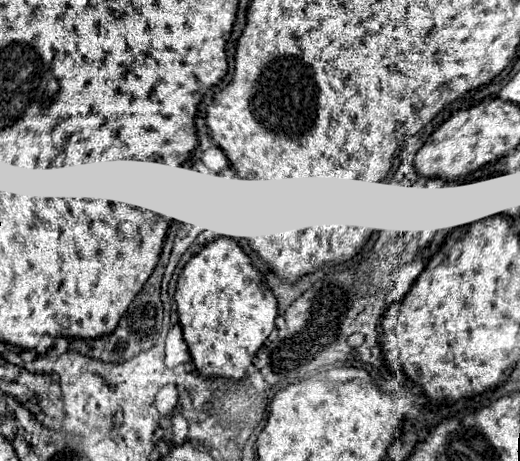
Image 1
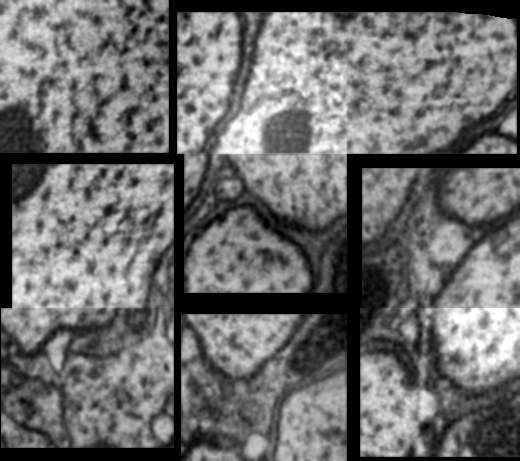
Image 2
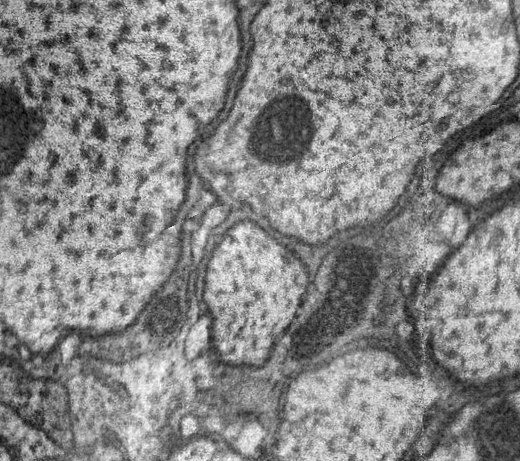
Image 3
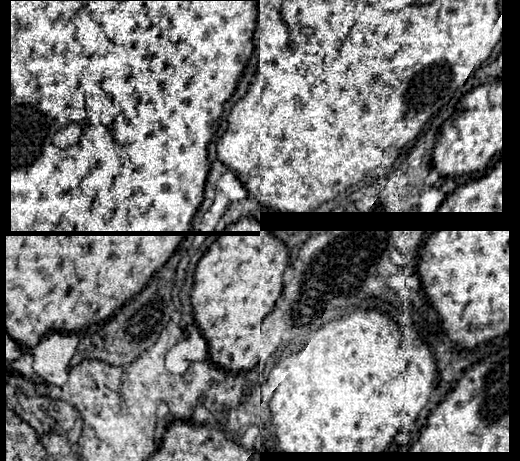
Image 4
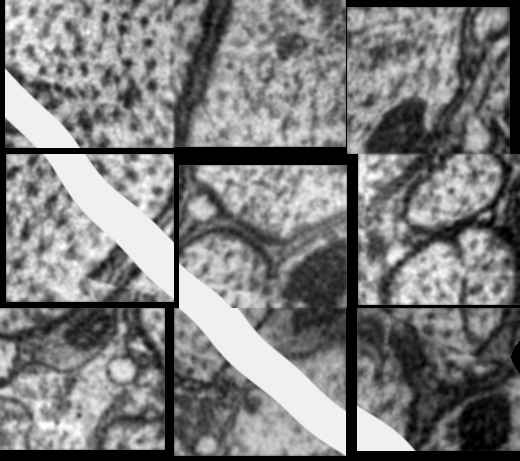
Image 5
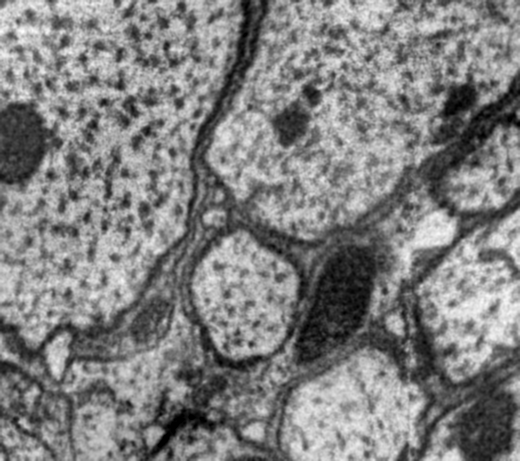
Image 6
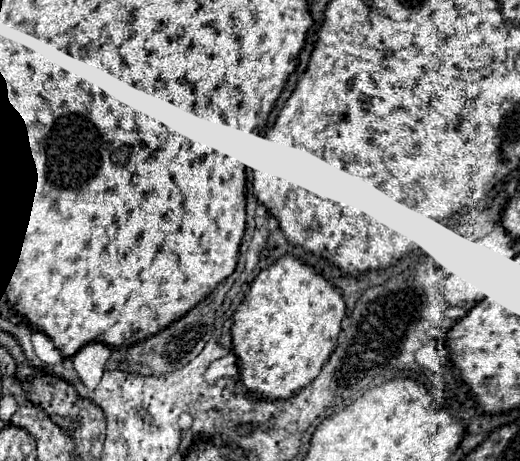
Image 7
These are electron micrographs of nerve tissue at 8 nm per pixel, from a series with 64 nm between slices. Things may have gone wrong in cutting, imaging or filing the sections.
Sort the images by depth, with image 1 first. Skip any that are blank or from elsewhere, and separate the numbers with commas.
1, 3, 2, 6, 7, 4, 5

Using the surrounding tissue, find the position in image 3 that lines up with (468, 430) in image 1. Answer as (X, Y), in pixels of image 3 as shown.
(496, 417)

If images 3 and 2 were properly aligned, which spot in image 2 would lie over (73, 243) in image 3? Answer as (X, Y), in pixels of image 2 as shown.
(87, 264)

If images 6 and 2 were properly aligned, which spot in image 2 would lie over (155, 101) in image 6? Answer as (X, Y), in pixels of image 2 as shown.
(158, 93)

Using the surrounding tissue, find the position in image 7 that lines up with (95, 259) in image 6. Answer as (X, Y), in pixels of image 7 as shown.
(139, 288)

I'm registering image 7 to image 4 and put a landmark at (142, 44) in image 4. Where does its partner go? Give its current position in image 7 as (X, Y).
(204, 38)

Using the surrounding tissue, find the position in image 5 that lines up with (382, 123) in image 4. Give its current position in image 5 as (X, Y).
(368, 161)

